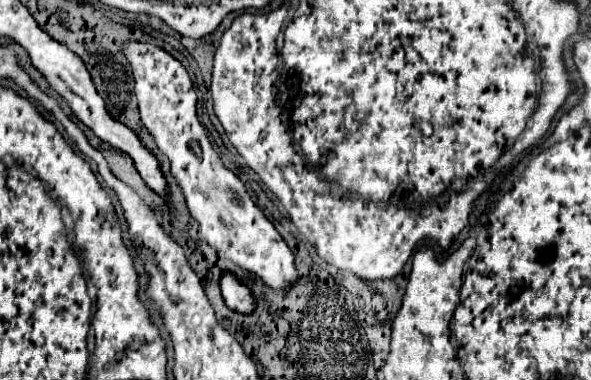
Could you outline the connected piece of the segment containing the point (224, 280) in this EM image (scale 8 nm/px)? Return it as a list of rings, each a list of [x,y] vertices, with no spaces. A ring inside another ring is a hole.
[[[231,272],[221,274],[221,294],[225,298],[225,304],[241,314],[253,314],[255,310],[255,296],[251,288],[247,288],[239,278]]]

